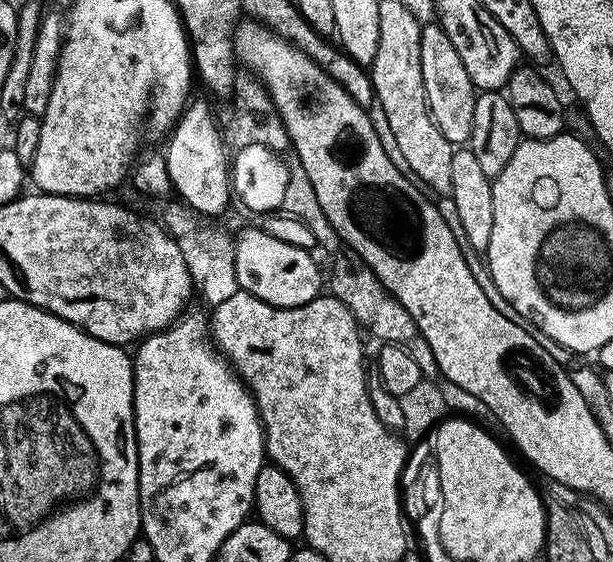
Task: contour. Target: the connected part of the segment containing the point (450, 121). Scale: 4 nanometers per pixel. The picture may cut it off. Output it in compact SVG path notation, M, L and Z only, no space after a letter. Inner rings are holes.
M426 24L422 27L420 72L424 72L424 92L430 115L436 128L444 132L444 140L455 144L469 143L472 136L472 112L476 112L478 94L460 55L456 53L456 47L452 40L448 40L448 32L444 32L440 24Z

